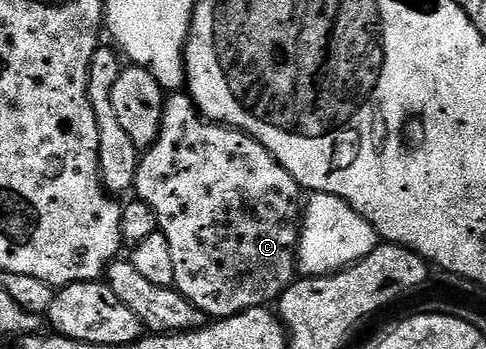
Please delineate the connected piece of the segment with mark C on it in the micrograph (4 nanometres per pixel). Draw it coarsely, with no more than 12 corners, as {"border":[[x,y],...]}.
{"border":[[164,101],[134,195],[206,317],[298,275],[302,188],[254,137]]}

